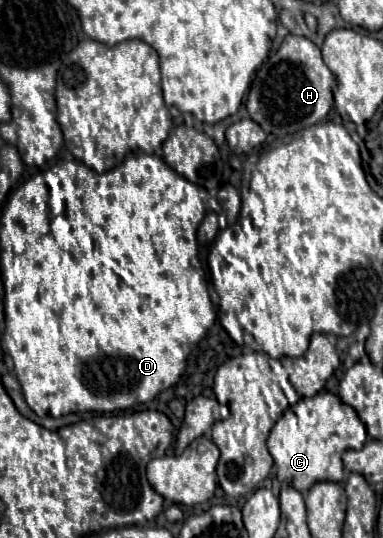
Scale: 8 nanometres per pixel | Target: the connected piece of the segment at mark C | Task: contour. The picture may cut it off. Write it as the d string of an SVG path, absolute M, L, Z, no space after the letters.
M321 390L313 398L301 398L291 410L299 418L299 430L303 438L267 438L267 448L275 460L277 478L285 484L293 484L299 492L307 492L315 482L343 480L343 452L347 448L359 450L365 440L367 432L363 422L359 420L357 412L347 406L337 394Z

